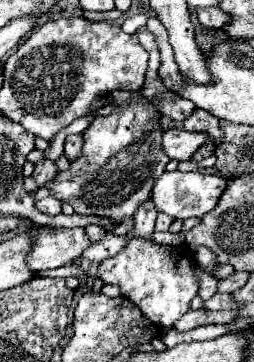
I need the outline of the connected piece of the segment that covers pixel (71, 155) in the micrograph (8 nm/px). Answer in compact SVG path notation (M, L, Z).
M81 134L67 136L67 138L65 138L65 154L67 154L67 158L69 158L69 160L75 160L75 156L79 156L79 152L81 152L81 146L83 146Z

